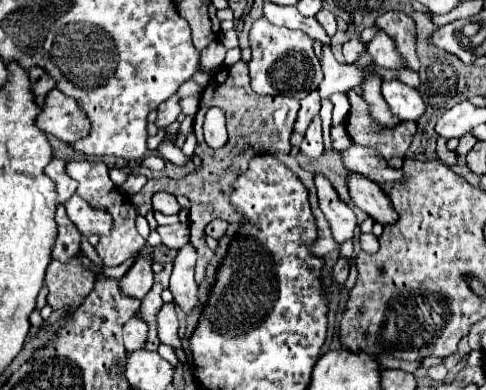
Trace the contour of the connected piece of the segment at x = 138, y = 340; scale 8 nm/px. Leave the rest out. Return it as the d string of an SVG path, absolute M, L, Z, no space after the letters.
M132 318L128 320L128 324L124 326L124 346L128 352L134 352L138 348L144 346L146 342L146 334L148 334L148 324L140 318Z

